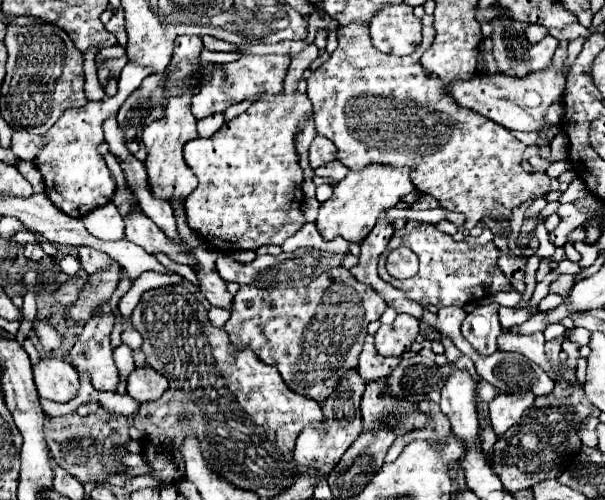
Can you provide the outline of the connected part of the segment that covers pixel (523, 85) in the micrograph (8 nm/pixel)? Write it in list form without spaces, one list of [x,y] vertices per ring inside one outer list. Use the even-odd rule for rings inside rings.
[[[560,41],[558,49],[552,57],[552,63],[536,73],[530,73],[524,79],[514,79],[514,77],[506,77],[506,75],[486,75],[486,73],[478,73],[474,75],[470,81],[456,81],[452,85],[446,85],[446,89],[450,91],[450,95],[456,99],[456,103],[460,107],[472,109],[492,121],[496,121],[498,125],[510,129],[510,131],[534,131],[540,135],[540,139],[536,141],[538,157],[552,161],[550,155],[550,141],[558,135],[558,125],[546,123],[544,115],[546,109],[550,107],[550,103],[554,103],[556,99],[562,97],[564,85],[566,85],[566,59],[568,59],[568,41]]]

